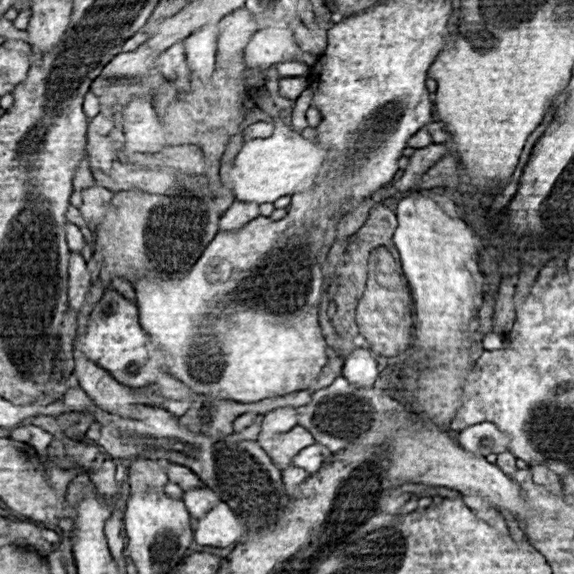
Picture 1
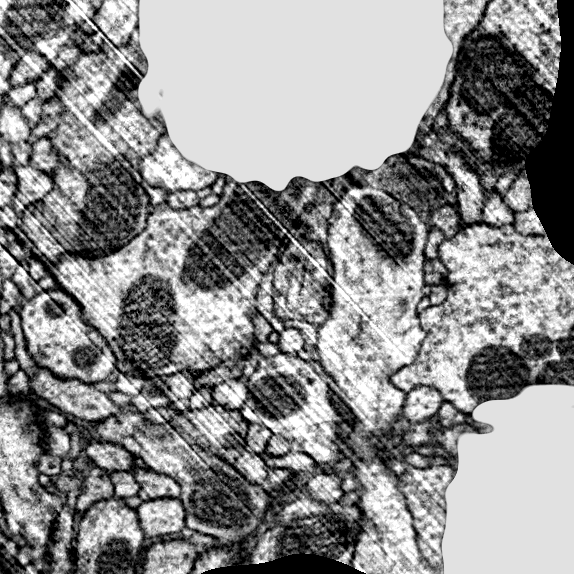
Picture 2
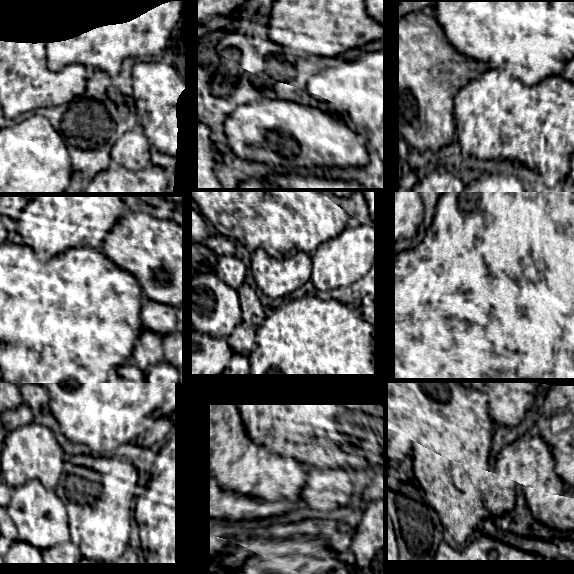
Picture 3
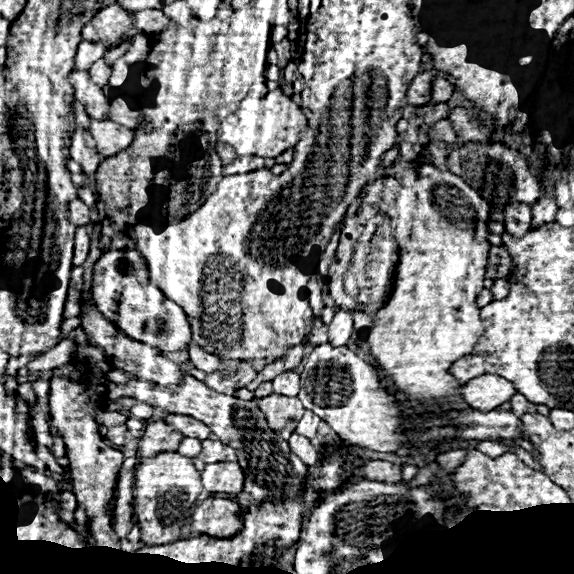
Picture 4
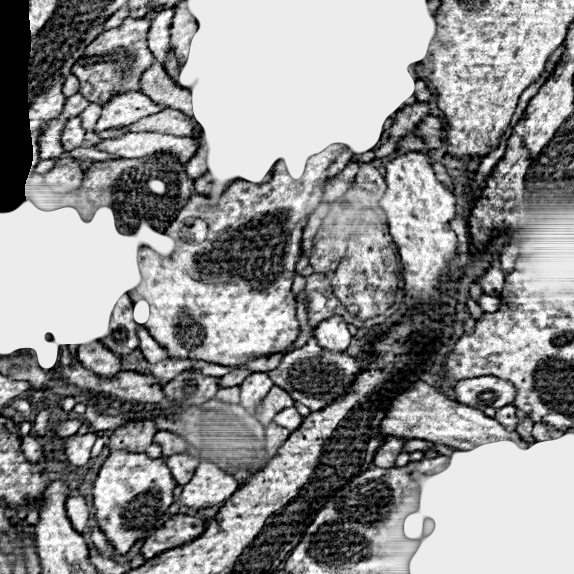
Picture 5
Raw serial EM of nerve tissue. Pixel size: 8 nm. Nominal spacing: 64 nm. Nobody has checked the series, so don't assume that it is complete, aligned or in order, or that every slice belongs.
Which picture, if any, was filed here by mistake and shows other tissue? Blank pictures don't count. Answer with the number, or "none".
3

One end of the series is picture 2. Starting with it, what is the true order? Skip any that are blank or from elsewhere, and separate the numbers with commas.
2, 4, 1, 5

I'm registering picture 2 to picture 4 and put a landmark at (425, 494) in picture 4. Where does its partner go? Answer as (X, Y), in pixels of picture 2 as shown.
(365, 506)

